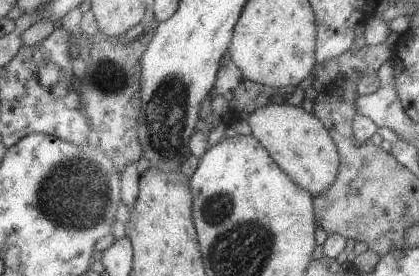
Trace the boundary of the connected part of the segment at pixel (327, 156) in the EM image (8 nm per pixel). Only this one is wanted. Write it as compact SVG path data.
M284 103L258 107L245 118L251 128L251 136L262 144L274 163L296 186L314 197L334 181L339 166L337 149L314 114L307 113L300 106Z

